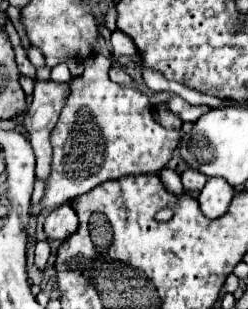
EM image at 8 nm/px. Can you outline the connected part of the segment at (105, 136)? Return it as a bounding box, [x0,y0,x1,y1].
[41,52,181,208]

